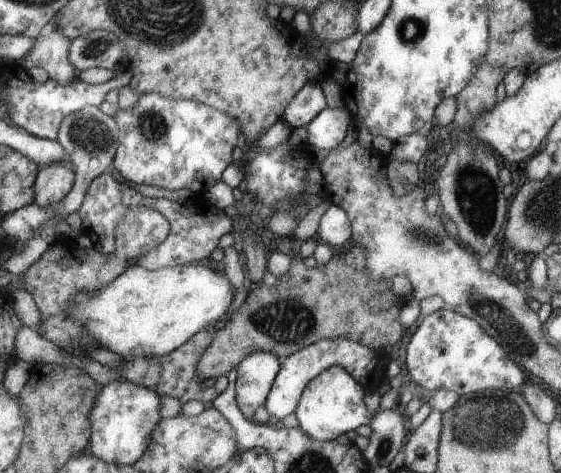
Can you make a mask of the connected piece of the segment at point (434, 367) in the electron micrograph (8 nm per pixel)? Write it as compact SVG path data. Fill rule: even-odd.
M445 309L425 316L416 328L406 351L406 368L418 386L430 391L446 389L458 395L492 390L513 392L524 382L524 372L478 322Z

